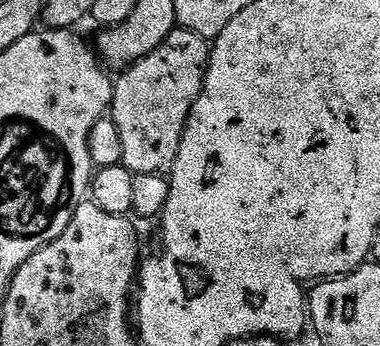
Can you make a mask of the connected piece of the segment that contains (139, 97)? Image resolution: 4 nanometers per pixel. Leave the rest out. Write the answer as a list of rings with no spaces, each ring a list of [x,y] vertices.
[[[178,27],[164,45],[143,60],[133,62],[122,72],[125,74],[121,78],[116,78],[111,120],[119,127],[119,139],[123,139],[121,164],[135,175],[153,177],[172,170],[191,107],[199,99],[205,82],[210,52],[210,42]]]

